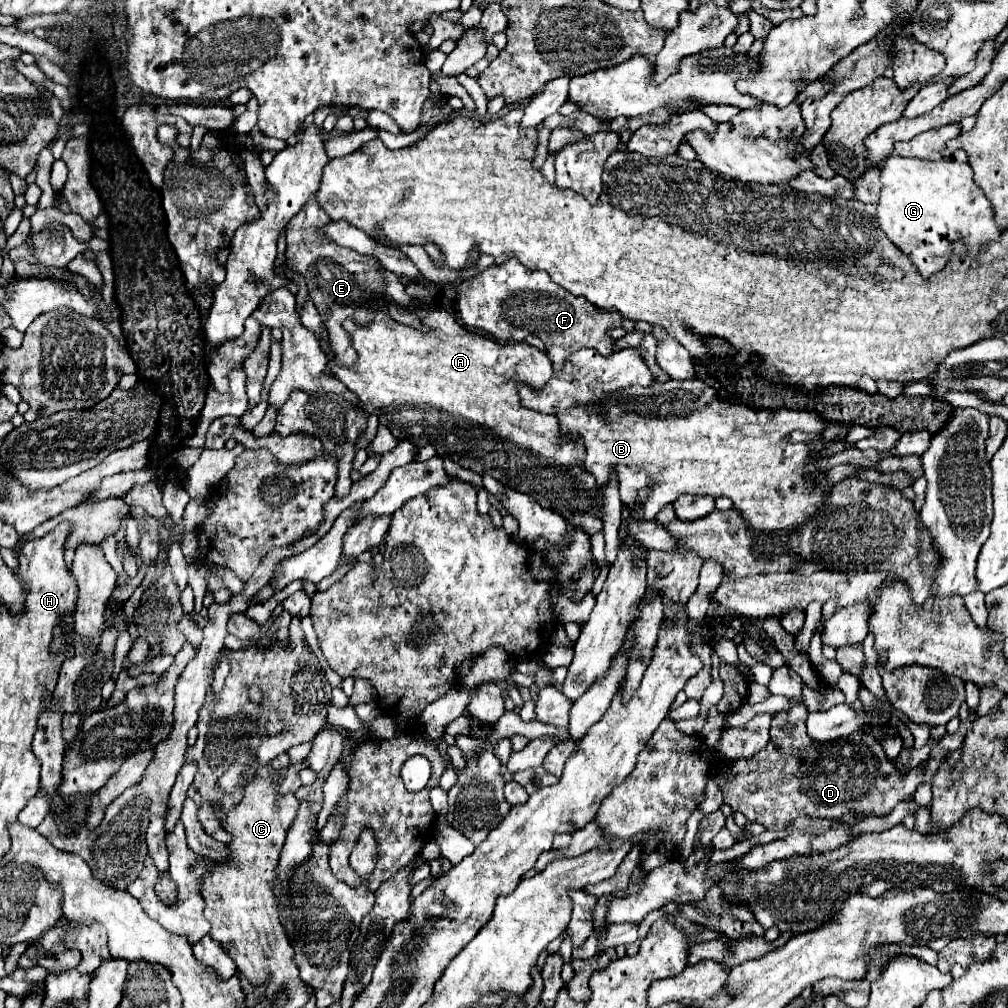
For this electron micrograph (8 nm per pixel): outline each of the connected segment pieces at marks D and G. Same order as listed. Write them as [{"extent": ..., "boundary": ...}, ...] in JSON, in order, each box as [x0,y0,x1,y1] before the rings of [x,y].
[{"extent":[722,712,926,830],"boundary":[[[780,712],[772,720],[770,728],[770,742],[758,756],[752,756],[752,760],[736,760],[732,766],[734,778],[728,778],[728,782],[722,788],[724,804],[728,804],[732,810],[742,812],[748,820],[764,824],[768,830],[784,830],[794,818],[806,814],[806,816],[820,816],[820,818],[838,818],[846,812],[862,812],[864,816],[886,816],[892,812],[892,808],[910,798],[916,788],[922,784],[926,766],[912,768],[904,778],[900,778],[900,768],[884,756],[884,750],[878,740],[874,740],[870,734],[852,734],[848,738],[828,740],[826,744],[818,744],[818,740],[810,740],[806,736],[806,724],[788,724],[786,714]]]},{"extent":[876,154,1002,276],"boundary":[[[892,154],[884,164],[880,178],[882,178],[880,180],[882,192],[876,210],[878,226],[914,262],[914,266],[922,276],[932,276],[934,272],[946,266],[950,258],[950,240],[964,240],[966,244],[970,244],[970,252],[976,254],[980,246],[998,240],[1002,234],[998,226],[994,226],[994,214],[986,194],[974,182],[972,168],[964,162],[956,162],[956,160],[932,162],[932,160],[902,158],[898,154]]]}]

